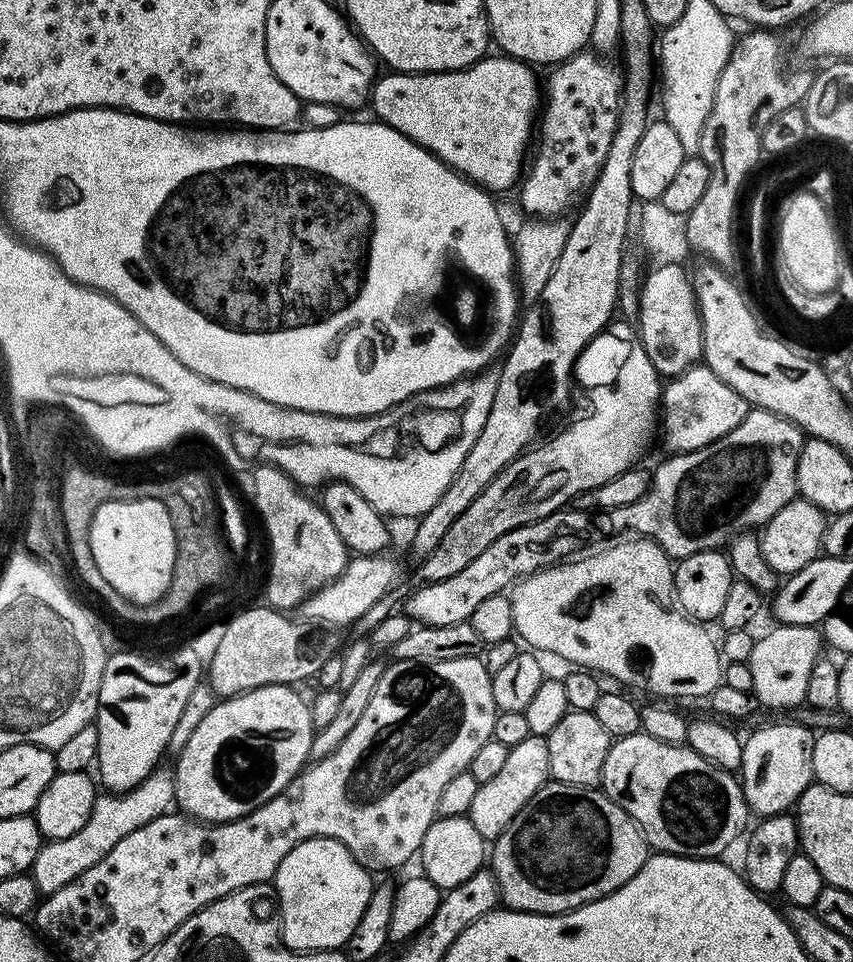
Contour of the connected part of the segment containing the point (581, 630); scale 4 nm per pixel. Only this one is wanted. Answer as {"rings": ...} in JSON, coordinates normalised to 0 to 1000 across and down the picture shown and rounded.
{"rings":[[[736,559],[733,565],[722,565],[700,578],[686,577],[683,580],[672,581],[669,584],[649,586],[646,590],[635,590],[625,599],[615,599],[606,603],[598,612],[598,623],[603,634],[603,657],[611,666],[615,665],[620,675],[630,679],[644,678],[647,682],[658,682],[667,686],[671,692],[680,696],[693,696],[705,704],[719,703],[727,711],[742,711],[746,715],[756,715],[769,723],[825,723],[834,725],[836,717],[846,709],[846,679],[841,666],[829,657],[824,648],[817,647],[810,640],[802,639],[792,626],[792,605],[790,602],[790,586],[767,562],[758,559]]]}

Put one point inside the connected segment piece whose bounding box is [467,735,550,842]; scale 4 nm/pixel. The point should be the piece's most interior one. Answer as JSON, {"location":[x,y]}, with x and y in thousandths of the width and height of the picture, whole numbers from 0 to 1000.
{"location":[617,799]}

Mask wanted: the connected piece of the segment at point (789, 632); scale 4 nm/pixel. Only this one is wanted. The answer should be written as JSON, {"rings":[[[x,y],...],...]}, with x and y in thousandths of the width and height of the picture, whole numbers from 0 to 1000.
{"rings":[[[914,649],[906,657],[887,664],[884,676],[875,689],[879,692],[879,702],[884,704],[880,720],[892,733],[900,736],[925,736],[932,738],[947,728],[950,701],[964,684],[961,678],[964,657],[957,651],[931,651]]]}

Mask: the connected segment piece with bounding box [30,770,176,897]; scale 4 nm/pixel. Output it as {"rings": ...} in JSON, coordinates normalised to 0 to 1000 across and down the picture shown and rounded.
{"rings":[[[191,800],[177,802],[165,815],[150,823],[114,826],[106,842],[106,850],[101,850],[101,859],[96,859],[91,867],[48,876],[35,903],[35,910],[40,913],[48,932],[73,925],[73,921],[101,909],[106,900],[115,900],[115,896],[120,896],[120,892],[124,892],[124,888],[129,888],[129,884],[134,884],[134,879],[138,879],[138,875],[143,875],[148,867],[157,867],[157,863],[171,859],[171,854],[193,847],[200,841],[197,839],[203,839],[205,830],[206,812],[203,804]]]}

